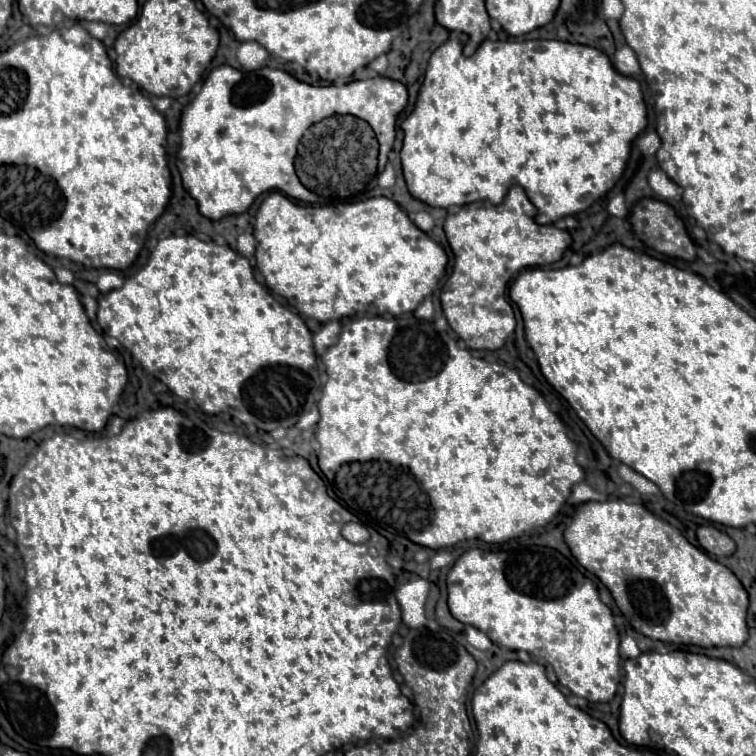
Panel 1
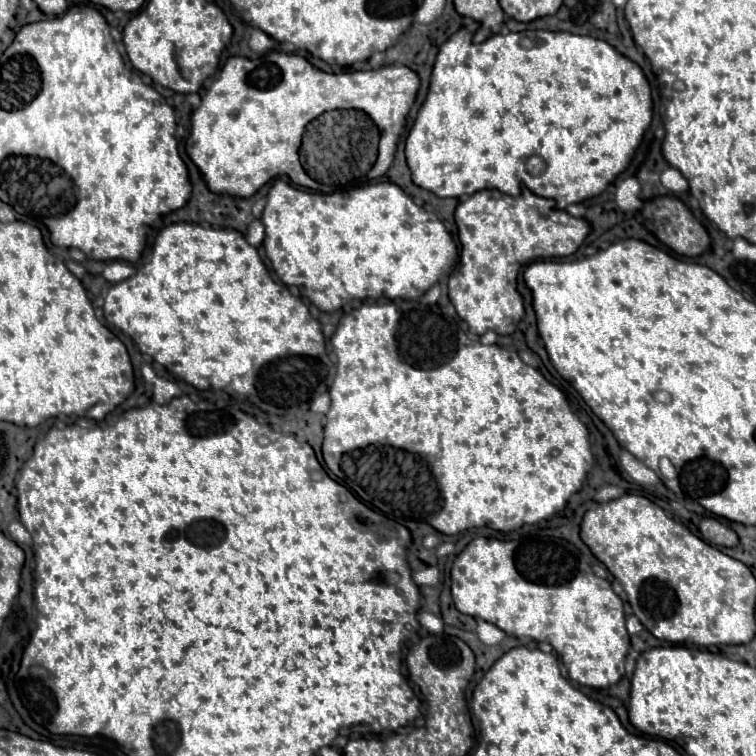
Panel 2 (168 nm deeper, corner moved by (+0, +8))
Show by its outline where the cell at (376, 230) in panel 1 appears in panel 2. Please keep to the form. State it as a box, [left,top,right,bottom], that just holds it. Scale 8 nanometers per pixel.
[262,179,458,311]

